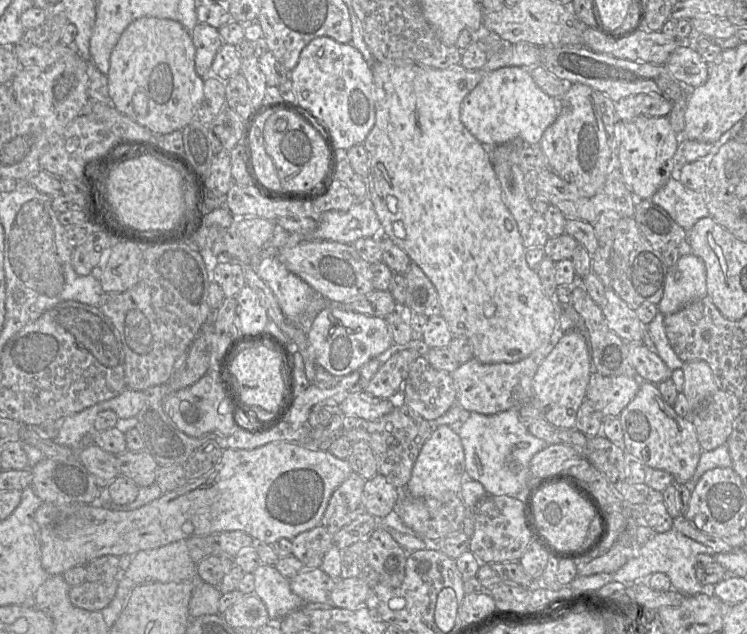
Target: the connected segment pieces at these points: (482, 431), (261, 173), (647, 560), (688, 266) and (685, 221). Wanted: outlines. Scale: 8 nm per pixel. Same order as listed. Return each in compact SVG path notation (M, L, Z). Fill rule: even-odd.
M517 408L494 414L483 415L470 412L468 419L458 429L458 435L464 450L466 477L481 483L487 495L506 495L521 500L532 478L529 463L535 454L543 450L548 444L533 436L520 421Z
M270 111L261 115L255 122L250 133L252 167L256 177L267 187L281 190L277 166L273 158L266 153L264 141L264 125Z
M672 529L665 533L656 533L649 541L637 549L637 555L631 558L625 565L614 573L600 573L591 576L576 576L570 583L574 593L596 592L604 585L611 582L620 582L625 585L635 584L648 580L654 573L666 574L672 584L672 588L683 595L694 596L703 592L703 585L696 577L696 557L699 554L714 554L710 547L707 547L679 531Z
M693 253L680 256L676 264L668 269L658 310L663 315L668 315L705 296L707 283L703 260Z
M672 177L650 200L666 210L687 232L699 219L710 216L703 191L691 190Z

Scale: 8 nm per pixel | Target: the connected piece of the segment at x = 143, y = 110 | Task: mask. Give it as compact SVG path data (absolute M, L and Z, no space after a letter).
M141 17L120 35L110 55L108 92L117 111L154 135L182 130L196 118L204 79L195 71L196 49L190 33L177 21Z

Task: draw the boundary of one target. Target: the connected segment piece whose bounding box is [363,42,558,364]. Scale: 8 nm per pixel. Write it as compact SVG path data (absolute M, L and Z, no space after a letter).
M528 42L507 45L504 50L490 53L484 66L477 70L467 70L460 64L447 69L435 69L421 65L390 65L375 61L371 65L375 87L375 123L363 143L369 157L369 174L365 179L367 197L371 199L381 223L380 235L389 238L408 255L411 262L421 268L436 289L441 304L441 315L446 320L453 337L464 337L470 340L473 345L474 358L484 364L519 362L543 344L553 341L558 334L556 303L544 292L537 272L527 264L526 249L517 223L503 201L502 190L490 161L490 152L467 130L460 120L463 99L486 74L506 66L532 68L540 65L541 46Z

